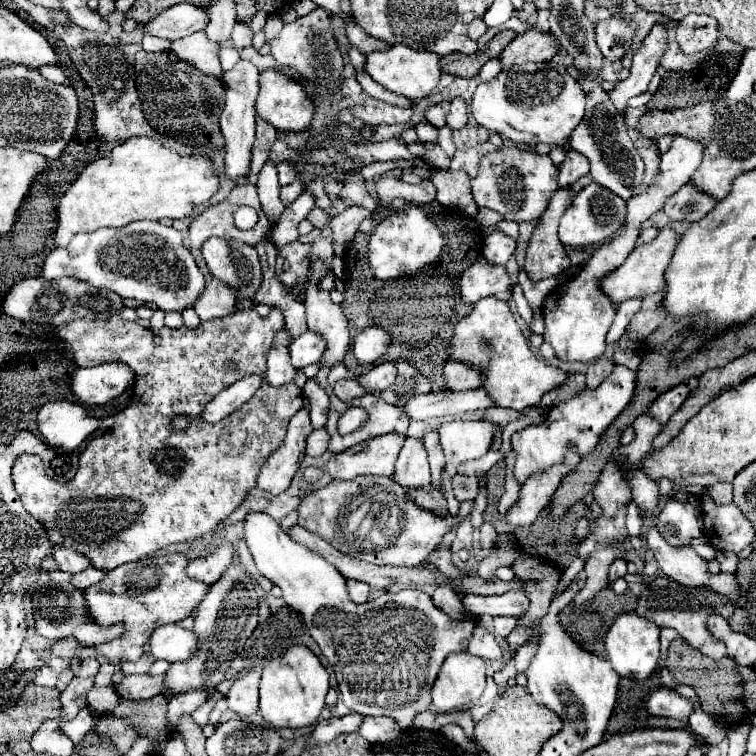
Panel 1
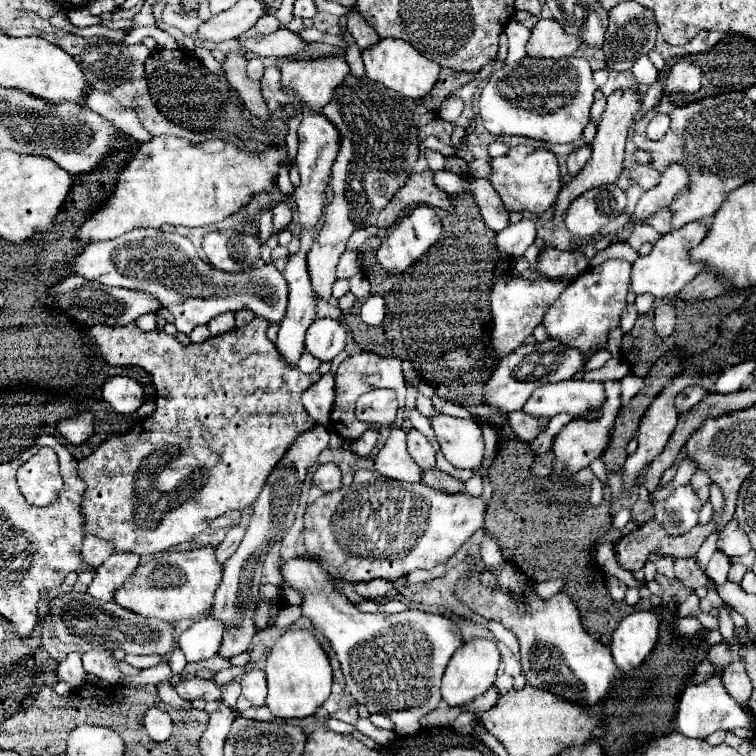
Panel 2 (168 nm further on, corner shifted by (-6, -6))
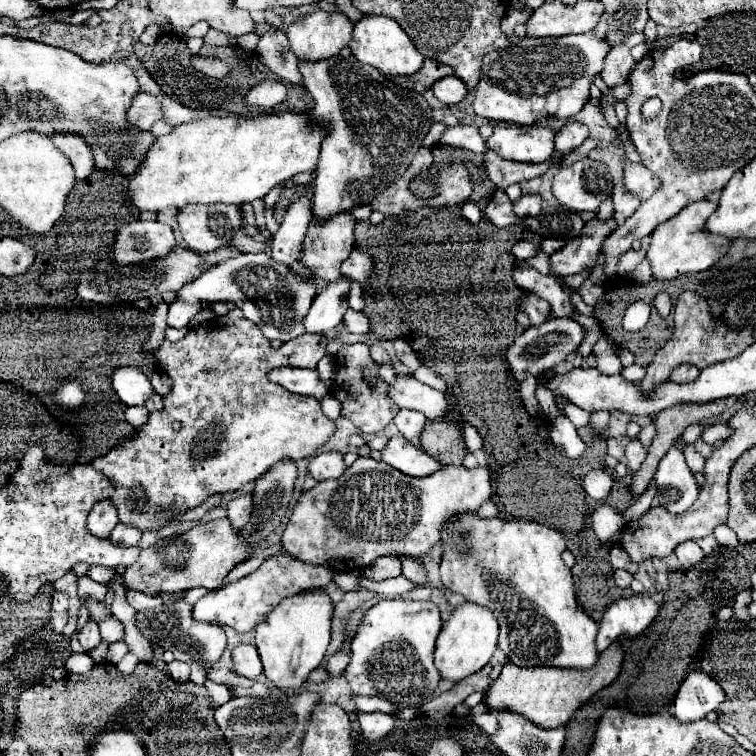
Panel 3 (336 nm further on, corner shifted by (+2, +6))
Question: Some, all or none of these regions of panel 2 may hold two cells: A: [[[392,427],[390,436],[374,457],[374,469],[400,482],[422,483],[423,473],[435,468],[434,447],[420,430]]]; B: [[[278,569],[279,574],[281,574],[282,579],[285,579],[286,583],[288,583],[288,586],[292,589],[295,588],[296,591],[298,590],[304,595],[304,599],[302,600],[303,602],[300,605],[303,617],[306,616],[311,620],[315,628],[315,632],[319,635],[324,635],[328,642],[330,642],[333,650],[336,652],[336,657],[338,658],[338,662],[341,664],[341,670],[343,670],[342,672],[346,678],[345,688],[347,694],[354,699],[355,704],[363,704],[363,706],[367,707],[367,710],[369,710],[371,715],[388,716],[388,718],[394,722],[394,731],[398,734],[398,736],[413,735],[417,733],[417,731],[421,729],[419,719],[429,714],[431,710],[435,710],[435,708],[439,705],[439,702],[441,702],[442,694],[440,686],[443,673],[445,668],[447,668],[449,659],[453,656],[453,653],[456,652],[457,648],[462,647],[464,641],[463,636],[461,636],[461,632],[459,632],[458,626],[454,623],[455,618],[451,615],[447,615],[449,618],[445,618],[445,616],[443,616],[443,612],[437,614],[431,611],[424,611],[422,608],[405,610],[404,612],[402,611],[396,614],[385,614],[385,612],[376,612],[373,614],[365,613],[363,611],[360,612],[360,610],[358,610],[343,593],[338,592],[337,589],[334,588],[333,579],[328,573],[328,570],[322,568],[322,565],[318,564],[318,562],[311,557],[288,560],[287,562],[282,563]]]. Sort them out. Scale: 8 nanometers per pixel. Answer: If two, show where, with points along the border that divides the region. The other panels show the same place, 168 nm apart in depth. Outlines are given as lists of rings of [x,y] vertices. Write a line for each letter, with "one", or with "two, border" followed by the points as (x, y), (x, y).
A: two, border (406, 431), (405, 448), (422, 473)
B: one

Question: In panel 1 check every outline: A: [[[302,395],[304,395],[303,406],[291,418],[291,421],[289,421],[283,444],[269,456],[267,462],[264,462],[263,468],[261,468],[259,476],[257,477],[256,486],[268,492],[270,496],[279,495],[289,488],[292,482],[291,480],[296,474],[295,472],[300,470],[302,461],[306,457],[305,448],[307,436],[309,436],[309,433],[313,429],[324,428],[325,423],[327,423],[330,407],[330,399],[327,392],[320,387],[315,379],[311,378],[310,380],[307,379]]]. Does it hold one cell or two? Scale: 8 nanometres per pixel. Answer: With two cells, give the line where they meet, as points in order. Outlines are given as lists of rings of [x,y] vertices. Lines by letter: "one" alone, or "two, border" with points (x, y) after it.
A: two, border (304, 397), (309, 402), (309, 419), (313, 428)

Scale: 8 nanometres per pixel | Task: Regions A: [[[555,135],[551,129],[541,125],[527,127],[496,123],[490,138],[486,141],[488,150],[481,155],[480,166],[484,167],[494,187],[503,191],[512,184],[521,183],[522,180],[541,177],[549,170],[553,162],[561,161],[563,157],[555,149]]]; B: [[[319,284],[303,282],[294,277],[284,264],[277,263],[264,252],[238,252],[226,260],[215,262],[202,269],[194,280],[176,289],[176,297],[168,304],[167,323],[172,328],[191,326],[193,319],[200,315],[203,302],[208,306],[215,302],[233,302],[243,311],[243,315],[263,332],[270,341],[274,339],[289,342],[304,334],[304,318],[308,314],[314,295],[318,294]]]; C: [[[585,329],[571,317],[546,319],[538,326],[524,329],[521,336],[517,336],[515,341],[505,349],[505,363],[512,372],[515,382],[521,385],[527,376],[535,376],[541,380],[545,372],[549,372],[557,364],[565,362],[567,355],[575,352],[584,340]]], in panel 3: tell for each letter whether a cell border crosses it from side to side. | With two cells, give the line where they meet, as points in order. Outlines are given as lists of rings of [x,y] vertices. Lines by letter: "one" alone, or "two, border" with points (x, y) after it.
A: two, border (488, 149), (492, 149), (504, 159), (525, 163), (542, 163), (556, 151)
B: one
C: one

